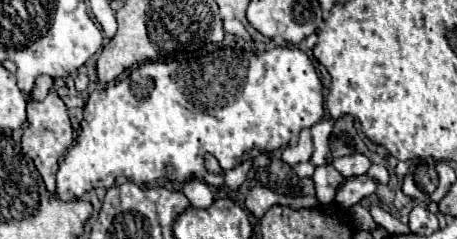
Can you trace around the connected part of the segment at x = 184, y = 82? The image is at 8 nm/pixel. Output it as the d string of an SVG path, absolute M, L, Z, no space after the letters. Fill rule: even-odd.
M284 46L264 52L224 48L212 52L212 70L180 62L144 62L140 68L136 66L130 76L108 90L90 94L84 106L78 140L66 152L64 164L59 164L56 195L60 200L72 201L92 188L108 189L114 186L118 176L126 176L134 184L152 182L156 176L164 176L176 182L200 178L210 186L222 186L224 178L220 174L208 174L204 168L206 152L218 158L222 170L232 170L238 166L238 158L252 148L272 152L284 146L294 146L304 126L312 126L324 118L324 86L310 58L298 48ZM130 76L140 76L140 80L136 82Z

